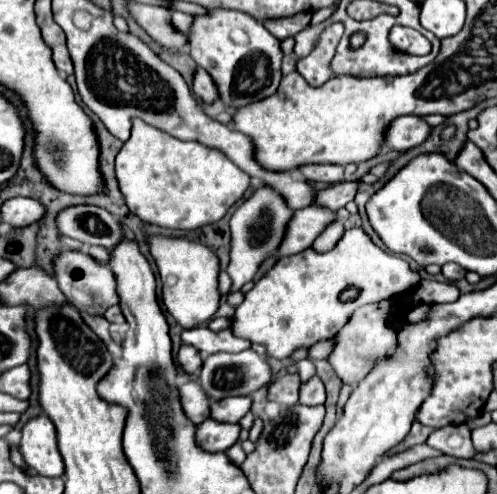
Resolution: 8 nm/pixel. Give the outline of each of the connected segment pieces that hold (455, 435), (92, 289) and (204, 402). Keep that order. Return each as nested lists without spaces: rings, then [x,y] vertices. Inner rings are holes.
[[[466,424],[462,426],[446,426],[440,430],[434,430],[428,440],[428,446],[454,456],[454,458],[462,458],[462,460],[472,460],[478,452],[474,450],[472,442],[470,442],[470,428]]]
[[[68,250],[62,252],[56,258],[56,280],[60,284],[60,290],[64,292],[66,300],[74,304],[80,312],[90,312],[90,314],[104,314],[110,306],[118,304],[118,292],[116,292],[116,278],[114,272],[108,266],[98,264],[92,260],[88,254]]]
[[[196,380],[186,382],[186,384],[180,386],[180,400],[184,404],[186,416],[194,424],[200,424],[206,418],[210,418],[210,398]]]

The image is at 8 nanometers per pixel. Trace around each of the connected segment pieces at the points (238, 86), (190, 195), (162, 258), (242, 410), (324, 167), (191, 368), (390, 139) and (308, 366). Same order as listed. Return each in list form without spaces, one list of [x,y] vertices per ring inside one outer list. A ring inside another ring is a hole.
[[[222,8],[208,10],[206,16],[196,16],[188,32],[188,40],[190,56],[212,76],[218,90],[218,98],[230,114],[236,112],[240,106],[268,98],[278,90],[282,78],[280,64],[284,56],[280,40],[272,36],[262,26],[262,22],[256,22],[252,16]],[[244,64],[248,66],[242,68]]]
[[[136,120],[130,140],[124,142],[122,150],[116,156],[116,178],[126,206],[132,214],[136,214],[144,222],[172,230],[196,230],[198,226],[218,222],[250,186],[250,176],[242,172],[232,160],[228,160],[220,150],[206,148],[198,142],[182,142],[144,124],[142,120]]]
[[[162,234],[146,236],[146,244],[158,266],[158,274],[164,284],[164,306],[174,316],[174,320],[182,328],[200,326],[200,302],[204,302],[202,324],[212,320],[212,316],[220,306],[220,292],[218,292],[220,258],[214,254],[214,250],[188,238],[174,238],[174,236],[162,236]]]
[[[250,396],[224,398],[220,402],[212,402],[212,418],[236,424],[250,410],[250,406],[252,406],[252,398]]]
[[[306,164],[298,168],[300,174],[312,182],[326,182],[326,184],[336,184],[342,182],[344,168],[338,164]]]
[[[184,344],[178,352],[178,364],[182,366],[182,370],[194,374],[198,372],[198,368],[202,366],[202,358],[200,358],[200,352],[194,348],[194,346],[188,346]]]
[[[400,116],[388,126],[386,146],[394,150],[410,150],[414,146],[420,146],[432,132],[432,126],[424,122],[420,116]]]
[[[304,358],[304,360],[296,362],[296,366],[298,366],[298,374],[300,374],[300,380],[302,380],[302,382],[310,380],[310,378],[316,374],[314,362],[312,362],[312,360],[308,360],[308,358]]]

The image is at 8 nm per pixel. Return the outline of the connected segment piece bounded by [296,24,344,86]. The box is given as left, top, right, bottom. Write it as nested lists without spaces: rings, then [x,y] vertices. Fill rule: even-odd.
[[[342,24],[328,26],[322,32],[322,36],[320,36],[320,40],[318,40],[318,44],[316,44],[314,50],[306,58],[298,60],[296,70],[304,76],[304,80],[308,84],[320,86],[320,84],[324,84],[332,76],[330,62],[332,62],[332,58],[334,58],[336,48],[340,42],[342,30],[344,30]]]

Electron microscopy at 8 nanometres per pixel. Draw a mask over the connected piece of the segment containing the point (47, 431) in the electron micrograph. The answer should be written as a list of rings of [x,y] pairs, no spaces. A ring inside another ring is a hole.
[[[46,414],[32,418],[22,428],[20,452],[24,462],[36,470],[36,474],[48,478],[58,478],[64,474],[64,462],[56,442],[56,428]]]

